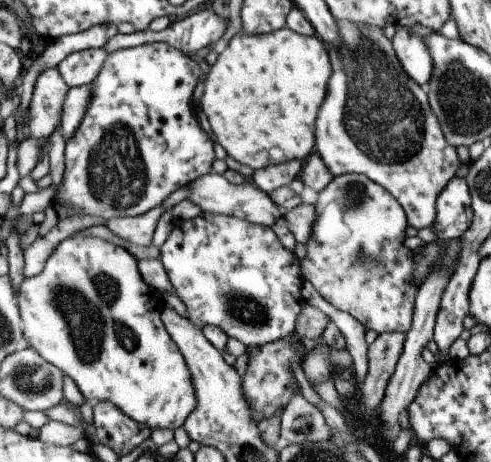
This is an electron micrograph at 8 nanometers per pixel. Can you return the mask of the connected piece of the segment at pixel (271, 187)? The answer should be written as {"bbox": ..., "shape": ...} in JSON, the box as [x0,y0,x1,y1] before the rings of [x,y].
{"bbox":[250,160,302,194],"shape":[[[290,160],[283,164],[258,169],[254,172],[250,181],[263,191],[271,194],[274,190],[289,186],[293,180],[299,179],[302,163],[300,160]]]}

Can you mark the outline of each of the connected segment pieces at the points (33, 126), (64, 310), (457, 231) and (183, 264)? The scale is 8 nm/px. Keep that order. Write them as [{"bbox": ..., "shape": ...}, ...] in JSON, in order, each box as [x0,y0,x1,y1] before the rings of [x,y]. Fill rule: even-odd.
[{"bbox":[29,66,71,139],"shape":[[[57,66],[46,68],[39,74],[29,104],[31,139],[48,138],[61,126],[69,90],[71,87],[65,82]]]},{"bbox":[18,236,198,430],"shape":[[[74,236],[65,239],[51,254],[43,272],[39,276],[27,277],[21,286],[21,294],[18,295],[18,303],[22,311],[25,343],[33,347],[47,362],[58,366],[67,376],[69,376],[79,388],[86,401],[93,404],[101,401],[114,402],[125,414],[133,420],[146,424],[153,428],[169,428],[177,430],[186,423],[191,412],[198,407],[198,393],[195,390],[194,380],[191,380],[191,369],[187,366],[186,357],[183,356],[182,349],[175,344],[175,339],[167,330],[163,322],[163,312],[167,302],[163,294],[158,289],[151,288],[146,283],[145,277],[139,270],[138,260],[131,252],[127,252],[123,246],[113,244],[113,242],[94,236]]]},{"bbox":[429,177,472,240],"shape":[[[451,177],[435,202],[435,218],[429,226],[439,240],[459,239],[472,220],[471,196],[465,179]]]},{"bbox":[160,212,307,347],"shape":[[[209,212],[202,213],[201,216],[193,220],[182,221],[174,223],[173,229],[160,248],[161,262],[164,264],[165,270],[169,275],[169,280],[176,290],[176,294],[186,306],[188,317],[200,329],[204,326],[219,326],[224,330],[229,338],[234,338],[251,347],[262,347],[265,344],[277,342],[287,336],[292,336],[296,332],[299,315],[302,314],[303,306],[307,304],[307,300],[303,300],[303,288],[307,288],[307,279],[303,276],[303,260],[300,260],[293,254],[293,251],[287,250],[283,246],[283,242],[279,240],[279,236],[265,225],[258,225],[249,222],[248,220],[241,220],[235,216],[221,216],[219,214],[209,214]]]}]

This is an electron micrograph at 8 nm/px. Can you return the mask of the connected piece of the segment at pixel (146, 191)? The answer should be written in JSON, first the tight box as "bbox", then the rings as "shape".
{"bbox":[52,42,216,220],"shape":[[[162,42],[149,43],[145,46],[109,53],[109,58],[107,58],[103,70],[99,72],[97,80],[92,82],[93,96],[91,96],[89,110],[87,110],[79,130],[66,141],[66,170],[63,176],[63,184],[59,188],[59,193],[55,194],[52,203],[52,209],[55,211],[56,216],[59,219],[64,219],[70,216],[93,215],[107,220],[141,216],[151,209],[158,207],[159,204],[164,203],[165,200],[169,199],[180,188],[187,187],[191,182],[195,182],[197,178],[211,173],[216,160],[215,144],[211,140],[211,136],[199,124],[196,116],[197,106],[193,101],[193,92],[195,92],[200,84],[199,76],[201,75],[203,73],[201,68],[199,68],[199,64],[187,56],[186,52],[181,52],[178,48],[173,48],[170,44]]]}

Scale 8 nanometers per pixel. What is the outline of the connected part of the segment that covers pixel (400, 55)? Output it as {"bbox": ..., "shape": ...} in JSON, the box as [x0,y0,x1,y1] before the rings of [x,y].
{"bbox":[391,25,433,87],"shape":[[[397,25],[391,41],[391,48],[403,72],[420,87],[425,87],[431,78],[433,60],[429,56],[427,46],[423,44],[421,36],[411,34],[409,26]]]}

